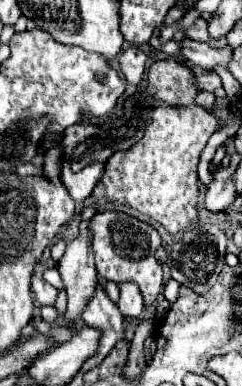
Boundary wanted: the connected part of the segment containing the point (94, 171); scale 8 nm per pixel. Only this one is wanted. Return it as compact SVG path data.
M64 162L64 166L62 166L62 182L64 182L66 190L70 192L70 196L76 202L84 202L92 194L94 184L100 180L102 172L104 172L104 164L92 164L92 166L86 166L80 172L72 172L68 168L68 164Z

